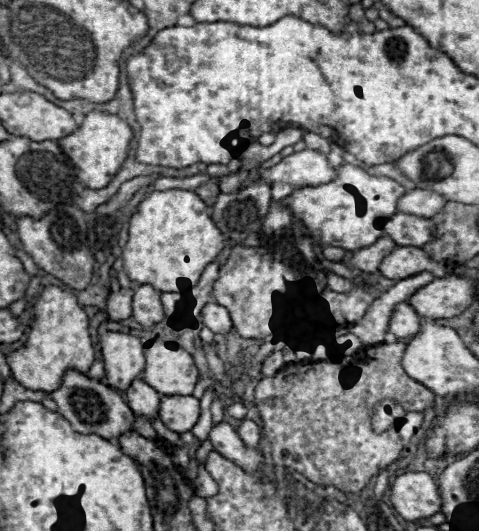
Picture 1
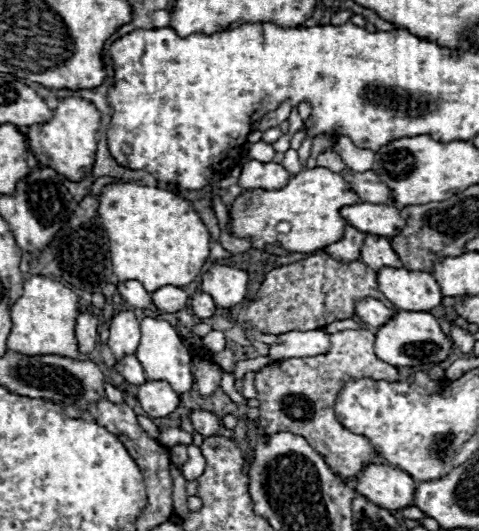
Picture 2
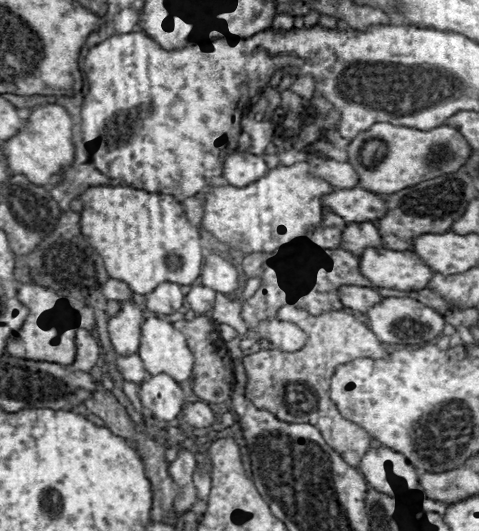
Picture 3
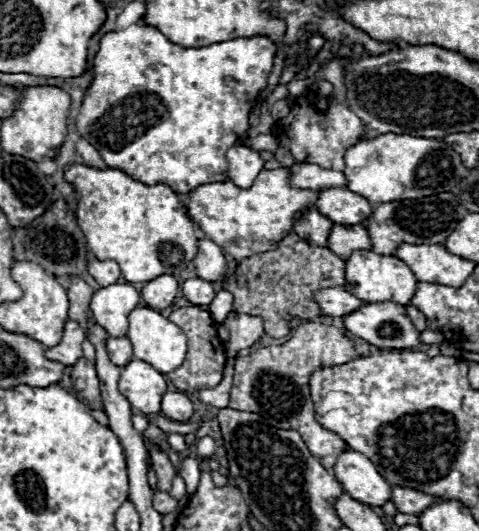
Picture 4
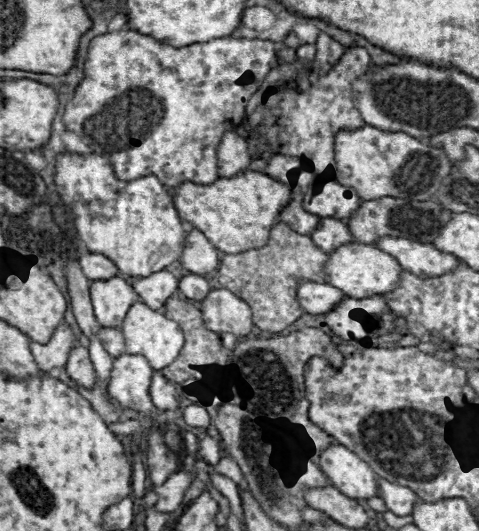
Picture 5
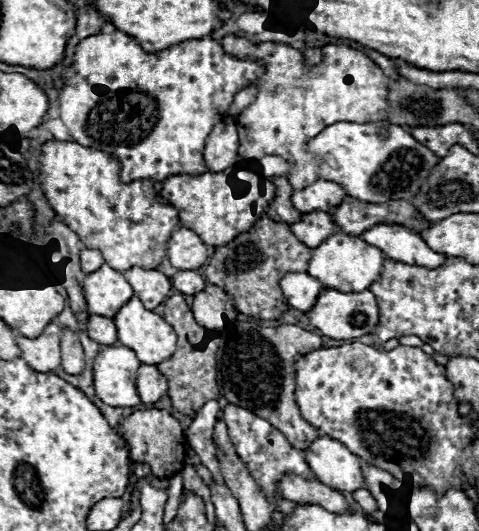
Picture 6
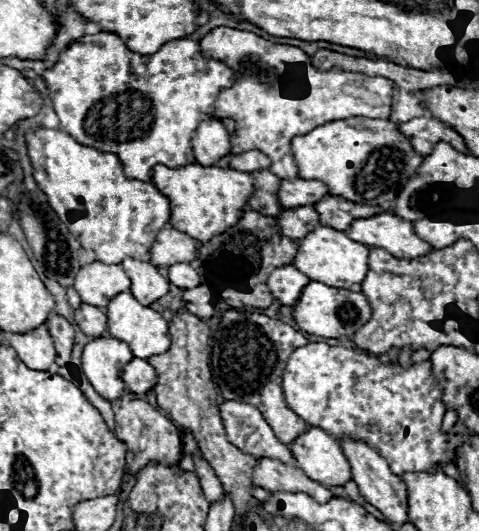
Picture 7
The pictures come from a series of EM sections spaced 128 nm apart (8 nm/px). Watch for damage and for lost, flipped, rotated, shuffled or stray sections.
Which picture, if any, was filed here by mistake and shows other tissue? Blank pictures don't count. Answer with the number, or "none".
none

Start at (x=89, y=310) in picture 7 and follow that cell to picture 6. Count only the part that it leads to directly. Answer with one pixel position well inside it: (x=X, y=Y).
(x=102, y=330)

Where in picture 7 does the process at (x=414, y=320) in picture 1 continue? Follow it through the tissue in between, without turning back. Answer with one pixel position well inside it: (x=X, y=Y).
(x=286, y=283)

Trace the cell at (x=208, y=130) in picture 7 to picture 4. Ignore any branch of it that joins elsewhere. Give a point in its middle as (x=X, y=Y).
(x=244, y=165)

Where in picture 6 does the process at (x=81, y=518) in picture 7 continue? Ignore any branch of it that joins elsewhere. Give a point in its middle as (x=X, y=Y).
(x=104, y=517)

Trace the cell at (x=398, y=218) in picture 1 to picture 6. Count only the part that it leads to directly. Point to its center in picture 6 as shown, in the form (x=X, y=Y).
(x=321, y=196)

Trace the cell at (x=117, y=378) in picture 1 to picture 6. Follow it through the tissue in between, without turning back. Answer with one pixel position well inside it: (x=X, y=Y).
(x=106, y=291)

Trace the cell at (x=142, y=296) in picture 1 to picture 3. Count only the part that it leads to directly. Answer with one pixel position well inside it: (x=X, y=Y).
(x=113, y=290)

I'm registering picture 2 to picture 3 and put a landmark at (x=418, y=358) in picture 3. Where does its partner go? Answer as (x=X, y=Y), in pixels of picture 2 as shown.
(x=410, y=371)

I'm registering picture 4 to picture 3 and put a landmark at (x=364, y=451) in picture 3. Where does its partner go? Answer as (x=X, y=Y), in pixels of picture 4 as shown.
(x=349, y=460)

